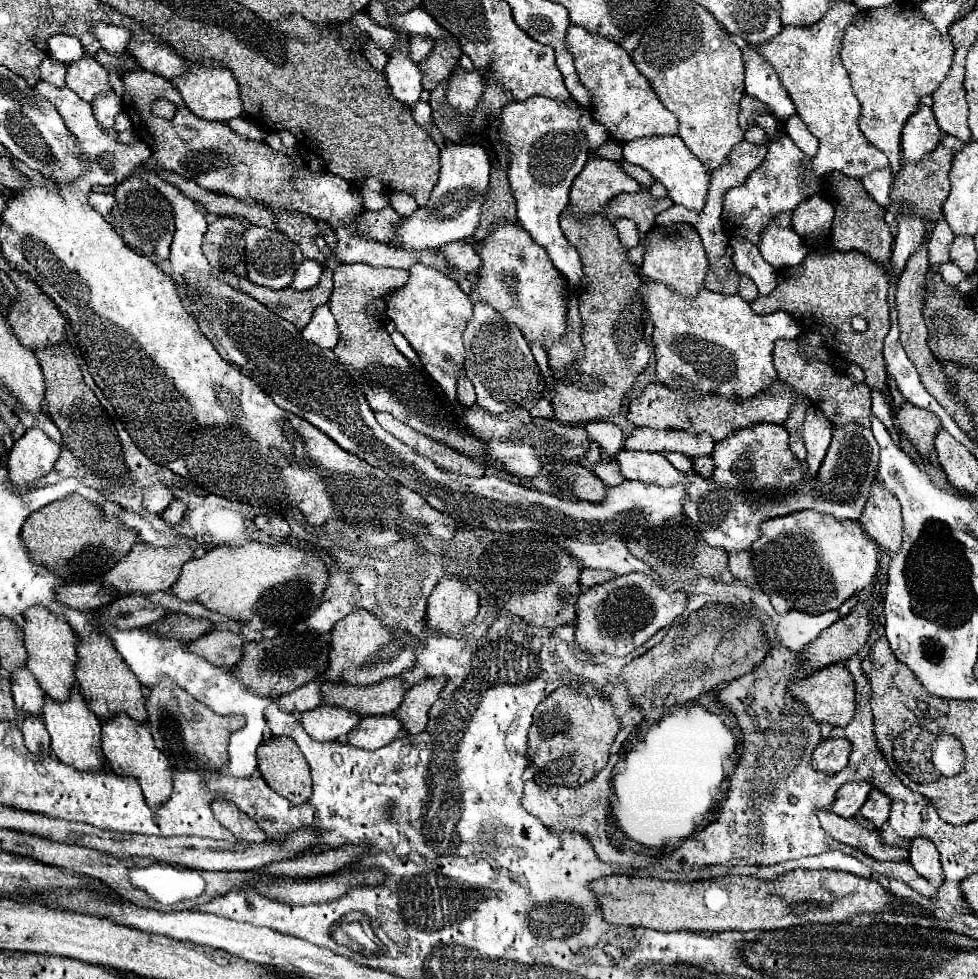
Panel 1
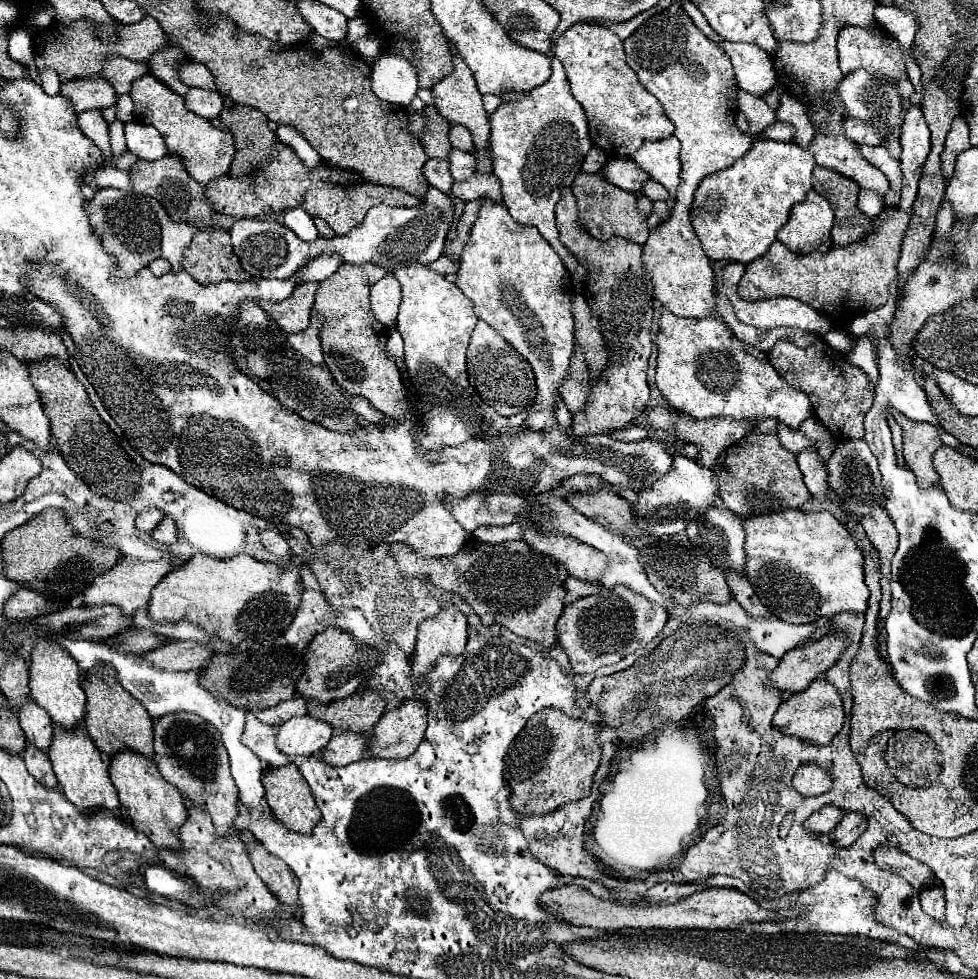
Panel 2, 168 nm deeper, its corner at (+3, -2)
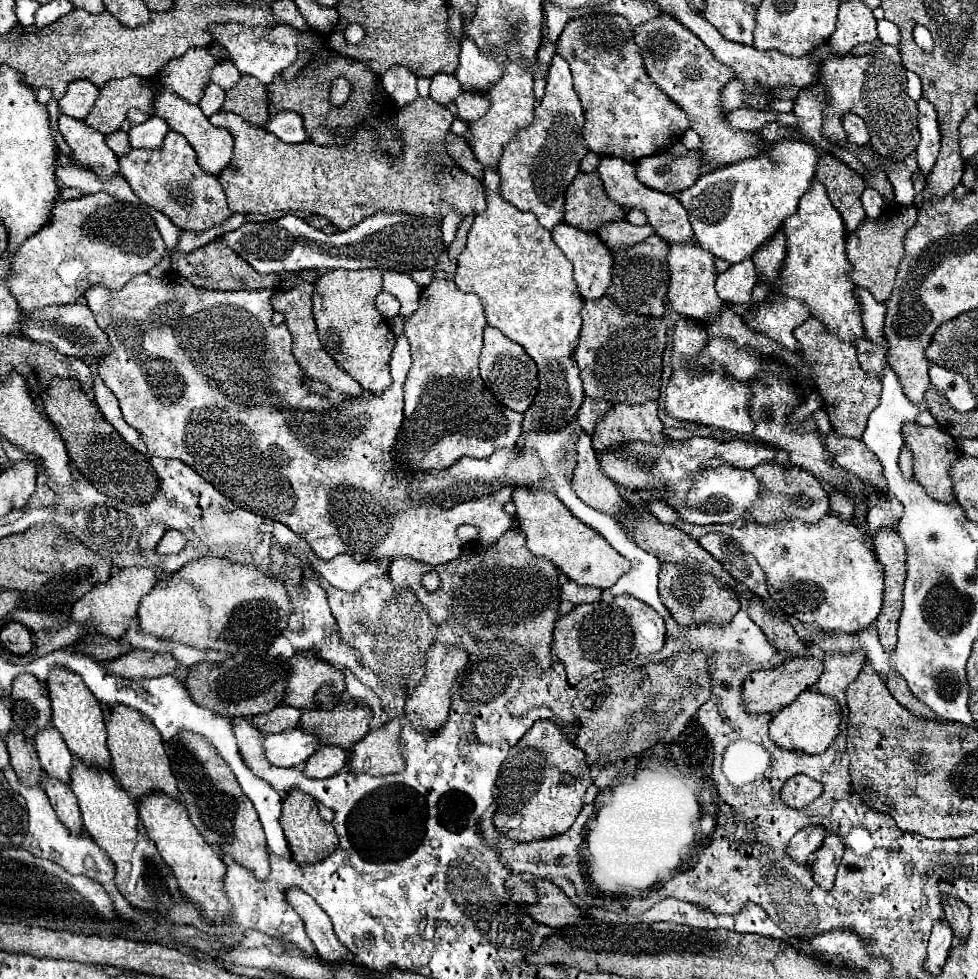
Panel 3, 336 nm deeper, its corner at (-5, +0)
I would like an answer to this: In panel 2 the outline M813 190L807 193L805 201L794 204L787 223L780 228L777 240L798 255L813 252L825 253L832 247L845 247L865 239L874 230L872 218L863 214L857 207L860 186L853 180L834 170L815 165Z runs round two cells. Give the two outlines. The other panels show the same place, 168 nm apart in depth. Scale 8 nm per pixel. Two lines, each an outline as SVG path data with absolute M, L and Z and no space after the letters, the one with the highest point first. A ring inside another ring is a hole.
M815 165L813 188L817 193L824 196L831 205L831 209L833 209L834 223L833 229L831 229L831 239L834 247L845 247L848 244L853 244L853 242L859 242L859 240L865 239L870 232L873 232L874 224L872 224L872 218L863 214L857 207L860 186L853 180L838 174L834 170Z
M815 189L805 201L794 204L787 223L780 228L777 240L798 255L825 253L834 247L831 239L834 215L831 205Z

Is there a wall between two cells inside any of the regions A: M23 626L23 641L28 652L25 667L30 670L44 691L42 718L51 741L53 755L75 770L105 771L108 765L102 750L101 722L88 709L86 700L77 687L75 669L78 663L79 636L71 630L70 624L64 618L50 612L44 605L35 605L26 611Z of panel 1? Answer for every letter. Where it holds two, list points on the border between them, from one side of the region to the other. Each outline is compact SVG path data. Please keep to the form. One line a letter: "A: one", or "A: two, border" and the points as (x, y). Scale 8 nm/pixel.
A: two, border (76, 687), (64, 701), (56, 701), (47, 695), (45, 696)

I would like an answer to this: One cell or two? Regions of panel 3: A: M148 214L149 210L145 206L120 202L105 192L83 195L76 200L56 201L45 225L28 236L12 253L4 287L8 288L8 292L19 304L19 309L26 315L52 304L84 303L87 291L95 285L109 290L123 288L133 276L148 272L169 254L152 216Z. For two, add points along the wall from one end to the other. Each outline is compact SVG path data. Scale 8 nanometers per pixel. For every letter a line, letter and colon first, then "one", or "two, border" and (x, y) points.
A: one

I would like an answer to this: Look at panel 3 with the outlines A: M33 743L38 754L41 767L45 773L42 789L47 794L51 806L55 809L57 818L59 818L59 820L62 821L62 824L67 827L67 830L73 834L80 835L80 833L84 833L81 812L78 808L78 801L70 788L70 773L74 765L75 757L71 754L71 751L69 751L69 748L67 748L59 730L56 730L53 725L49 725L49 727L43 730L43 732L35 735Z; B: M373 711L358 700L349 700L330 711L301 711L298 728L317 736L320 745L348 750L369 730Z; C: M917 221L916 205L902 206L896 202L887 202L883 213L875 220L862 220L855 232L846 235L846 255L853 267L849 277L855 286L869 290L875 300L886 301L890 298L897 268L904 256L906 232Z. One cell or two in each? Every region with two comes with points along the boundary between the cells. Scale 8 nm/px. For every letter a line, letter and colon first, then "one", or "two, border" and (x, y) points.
A: two, border (45, 775), (57, 779), (69, 785)
B: one
C: one

